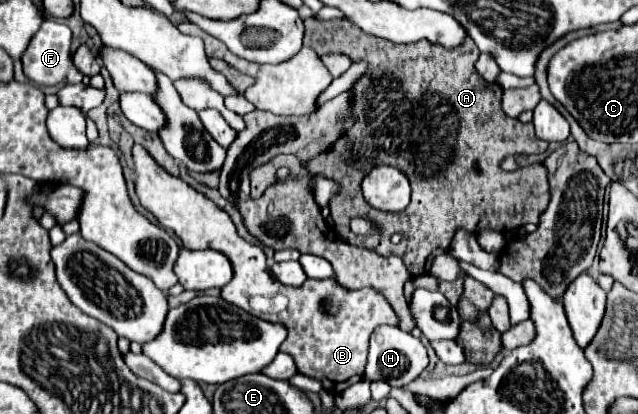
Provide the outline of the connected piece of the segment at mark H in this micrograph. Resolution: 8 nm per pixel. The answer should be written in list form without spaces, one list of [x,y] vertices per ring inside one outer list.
[[[377,326],[377,330],[371,334],[369,342],[369,356],[365,366],[365,378],[367,380],[385,380],[387,384],[399,388],[415,380],[429,364],[427,350],[423,342],[409,332],[399,330],[397,326]]]

